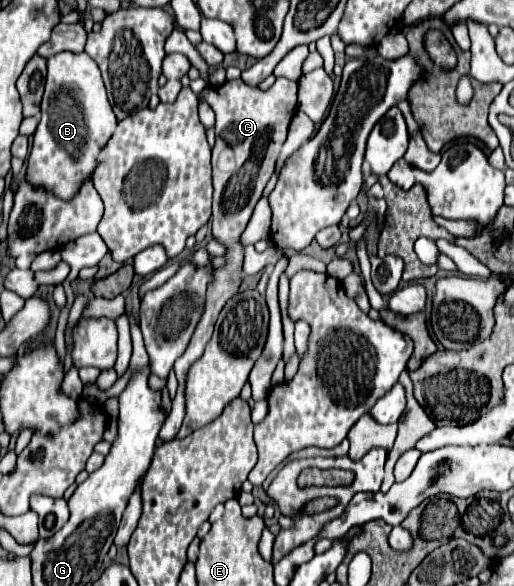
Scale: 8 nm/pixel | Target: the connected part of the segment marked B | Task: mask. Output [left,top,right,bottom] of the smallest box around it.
[26,52,118,198]

